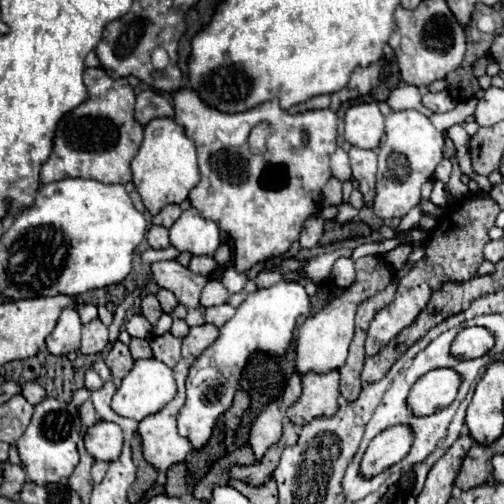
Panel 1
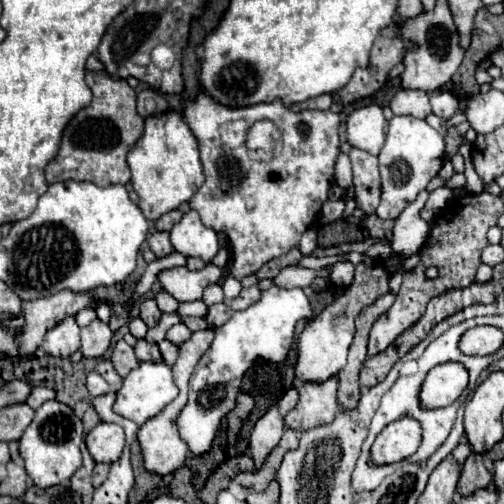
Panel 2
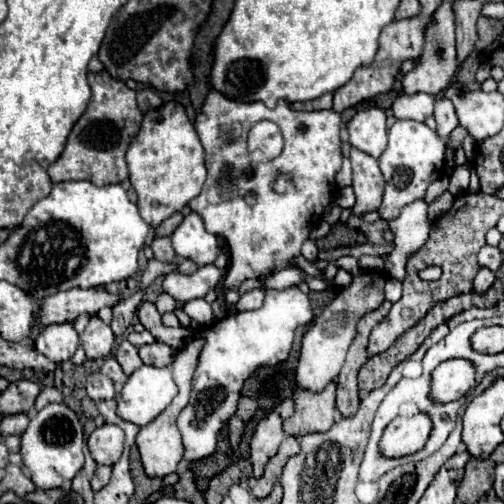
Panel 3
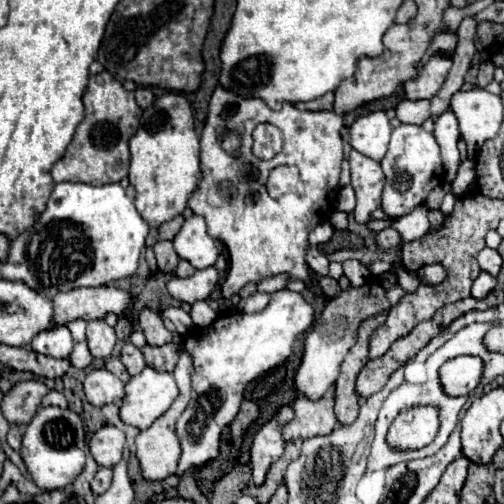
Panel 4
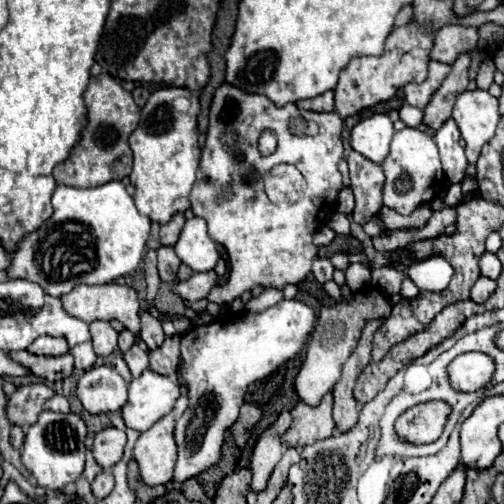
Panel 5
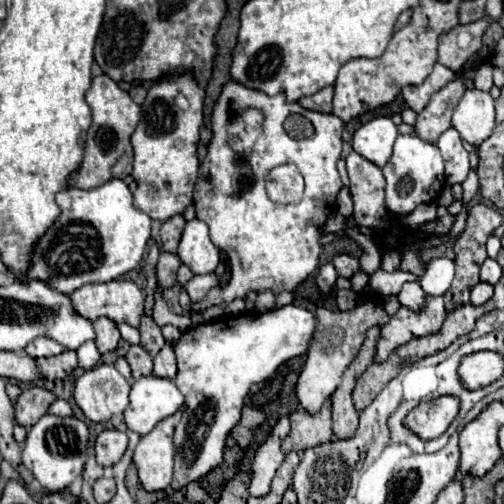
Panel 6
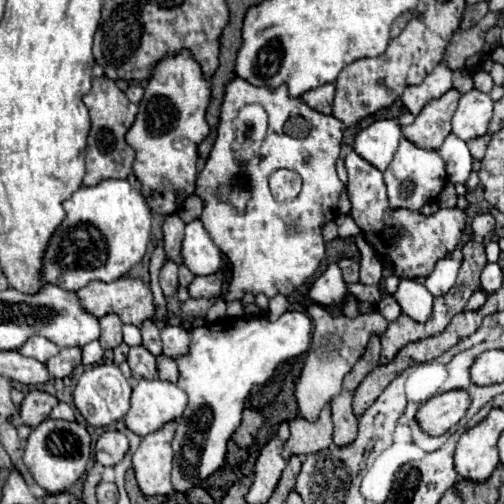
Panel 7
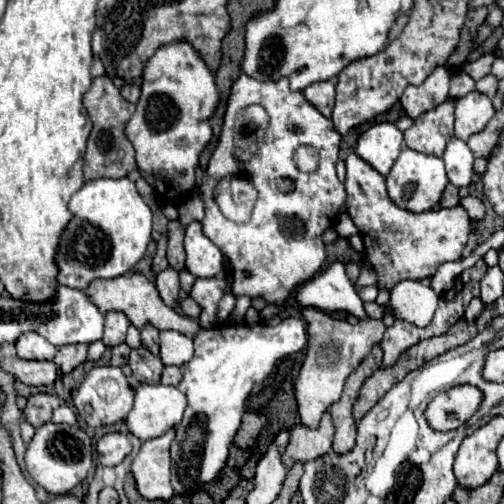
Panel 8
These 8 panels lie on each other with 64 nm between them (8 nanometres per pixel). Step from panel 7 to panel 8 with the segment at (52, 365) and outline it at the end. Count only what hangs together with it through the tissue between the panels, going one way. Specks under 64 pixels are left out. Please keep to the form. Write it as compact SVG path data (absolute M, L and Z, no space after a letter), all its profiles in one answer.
M68 344L58 348L54 362L60 366L62 374L68 374L78 364L84 364L86 358L88 358L88 344Z

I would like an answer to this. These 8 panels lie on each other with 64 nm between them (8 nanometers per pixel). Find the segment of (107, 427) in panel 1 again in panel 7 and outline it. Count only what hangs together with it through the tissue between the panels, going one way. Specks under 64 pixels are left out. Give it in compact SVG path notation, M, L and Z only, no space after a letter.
M118 430L104 432L96 442L96 462L100 462L102 466L116 466L126 452L128 438Z

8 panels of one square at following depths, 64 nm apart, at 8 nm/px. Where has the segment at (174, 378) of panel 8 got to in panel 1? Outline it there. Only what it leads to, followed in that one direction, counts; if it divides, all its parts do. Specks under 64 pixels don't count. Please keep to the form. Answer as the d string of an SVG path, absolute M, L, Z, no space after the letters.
M132 338L130 342L130 352L132 356L138 360L138 358L152 358L152 348L150 348L150 342L148 340L138 340L138 338Z

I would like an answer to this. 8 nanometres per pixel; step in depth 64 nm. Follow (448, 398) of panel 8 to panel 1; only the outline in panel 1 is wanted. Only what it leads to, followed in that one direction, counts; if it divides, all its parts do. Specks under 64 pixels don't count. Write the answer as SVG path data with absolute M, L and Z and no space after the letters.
M398 424L380 432L368 446L362 458L362 476L374 476L394 464L398 464L412 448L412 428Z

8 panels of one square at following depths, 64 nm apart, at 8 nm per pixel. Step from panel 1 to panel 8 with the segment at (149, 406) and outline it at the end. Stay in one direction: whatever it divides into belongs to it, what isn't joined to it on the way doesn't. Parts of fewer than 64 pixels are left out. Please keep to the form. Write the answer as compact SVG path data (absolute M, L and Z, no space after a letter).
M140 384L136 388L134 408L126 416L128 430L144 440L162 436L168 428L180 424L186 408L186 396L174 388L164 384Z

